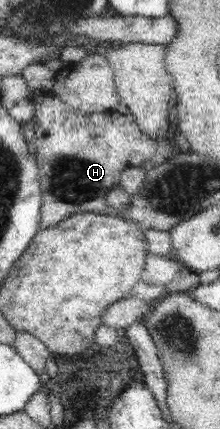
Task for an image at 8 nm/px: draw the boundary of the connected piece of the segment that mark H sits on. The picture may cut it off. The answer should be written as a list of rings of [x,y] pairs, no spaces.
[[[55,94],[32,95],[28,100],[36,110],[35,155],[43,202],[41,228],[54,226],[69,216],[106,214],[107,195],[120,186],[120,172],[126,168],[148,170],[173,156],[173,147],[165,138],[150,140],[136,127],[134,117],[120,116],[115,109],[102,113],[84,113],[64,104]]]

